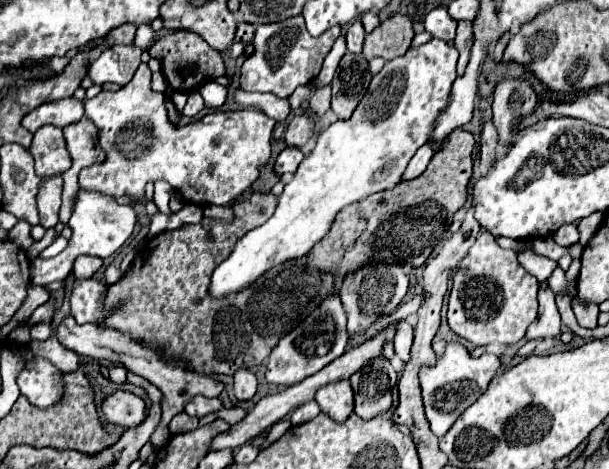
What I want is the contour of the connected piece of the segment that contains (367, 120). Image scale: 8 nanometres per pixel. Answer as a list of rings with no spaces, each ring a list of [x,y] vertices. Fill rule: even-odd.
[[[432,38],[420,48],[408,50],[404,56],[386,62],[386,66],[372,78],[368,92],[364,94],[362,102],[356,106],[352,116],[348,120],[336,120],[326,130],[320,132],[314,150],[302,160],[292,180],[284,186],[284,192],[278,198],[278,206],[272,218],[266,224],[244,234],[234,246],[232,254],[220,266],[216,266],[208,288],[210,296],[226,298],[230,294],[238,294],[246,290],[252,282],[256,282],[260,276],[264,276],[268,270],[272,270],[274,266],[308,254],[312,246],[330,232],[334,218],[342,208],[350,206],[352,202],[360,202],[370,194],[400,184],[410,158],[424,142],[428,142],[430,134],[434,132],[438,116],[448,106],[450,88],[452,82],[456,80],[456,60],[458,60],[458,50],[454,46],[450,46],[444,40]]]

